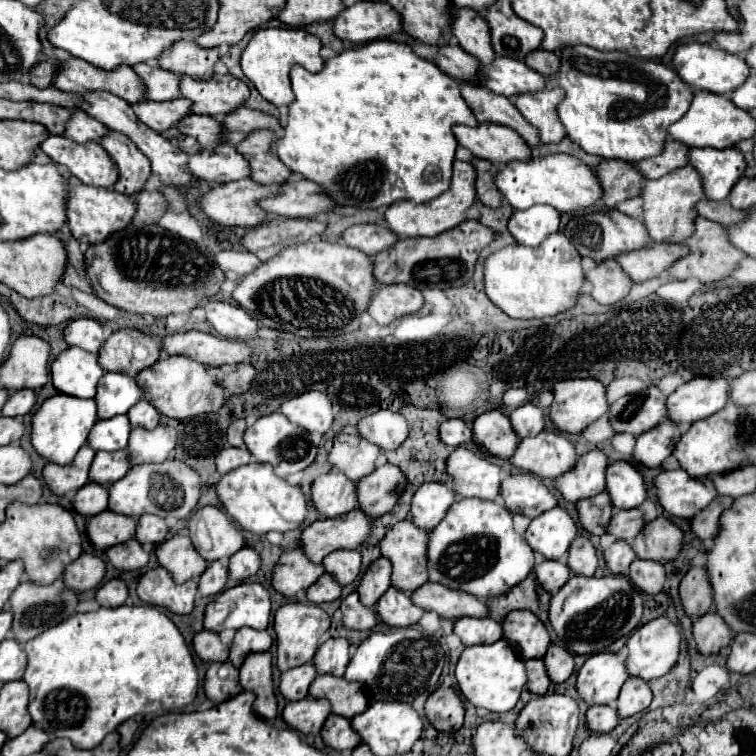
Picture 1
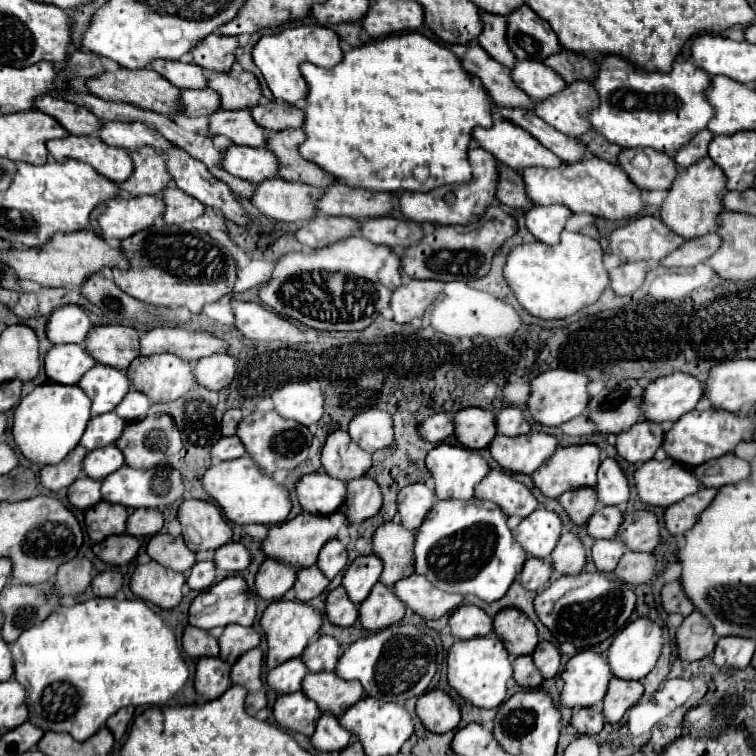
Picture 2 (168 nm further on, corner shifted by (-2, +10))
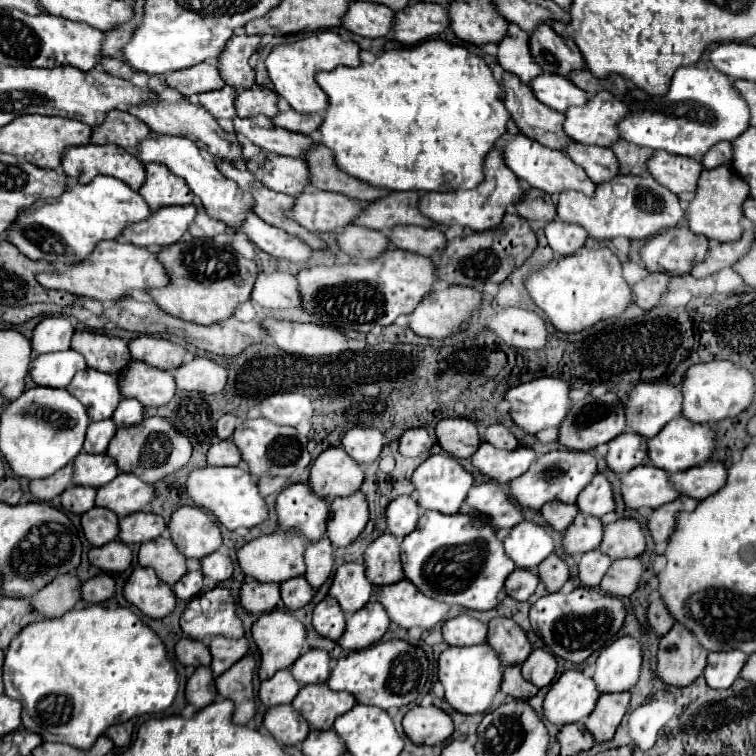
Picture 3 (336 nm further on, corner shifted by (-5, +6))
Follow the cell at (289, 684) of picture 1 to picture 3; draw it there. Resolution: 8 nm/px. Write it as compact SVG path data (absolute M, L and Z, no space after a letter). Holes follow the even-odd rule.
M279 670L273 678L261 682L259 698L265 706L277 706L277 704L289 704L299 694L301 684L293 678L291 670Z

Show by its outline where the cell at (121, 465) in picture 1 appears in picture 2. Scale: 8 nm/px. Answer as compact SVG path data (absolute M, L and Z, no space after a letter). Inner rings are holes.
M110 444L110 446L96 448L96 450L88 452L82 462L82 470L88 478L104 480L108 474L116 472L122 464L124 464L122 452L114 444Z

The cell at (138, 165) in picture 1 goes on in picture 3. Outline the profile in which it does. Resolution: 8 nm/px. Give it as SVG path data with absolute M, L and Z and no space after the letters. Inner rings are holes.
M147 164L145 170L147 170L147 178L139 188L139 194L149 204L151 212L161 206L173 206L173 204L183 206L195 200L185 180L181 180L179 176L173 176L169 168L161 164Z

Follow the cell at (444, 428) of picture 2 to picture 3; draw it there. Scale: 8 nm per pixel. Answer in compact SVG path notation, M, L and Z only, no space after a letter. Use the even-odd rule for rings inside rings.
M411 428L411 430L405 430L405 434L399 438L397 450L403 456L415 458L421 454L427 454L433 444L437 444L435 432L429 432L427 428Z

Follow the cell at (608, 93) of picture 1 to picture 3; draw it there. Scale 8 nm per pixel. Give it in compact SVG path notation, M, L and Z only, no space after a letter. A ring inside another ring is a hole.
M677 68L665 96L649 96L645 90L633 86L621 102L627 106L627 116L617 124L621 140L695 160L701 160L713 144L721 140L731 142L749 128L749 108L745 108L745 100L733 92L733 82L715 68Z

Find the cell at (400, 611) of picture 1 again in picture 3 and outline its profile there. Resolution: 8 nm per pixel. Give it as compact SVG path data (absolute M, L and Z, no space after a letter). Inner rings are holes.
M379 602L365 604L359 612L347 616L347 628L345 634L337 640L337 644L345 650L359 650L367 648L373 642L379 642L383 634L387 632L391 620L385 608L381 608Z

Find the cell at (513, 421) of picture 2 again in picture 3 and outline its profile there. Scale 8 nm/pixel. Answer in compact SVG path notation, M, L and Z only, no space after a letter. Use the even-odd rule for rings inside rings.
M503 424L489 426L483 434L483 440L493 444L495 448L501 448L501 450L513 450L519 446L519 440L515 438L515 434L509 428L505 428Z

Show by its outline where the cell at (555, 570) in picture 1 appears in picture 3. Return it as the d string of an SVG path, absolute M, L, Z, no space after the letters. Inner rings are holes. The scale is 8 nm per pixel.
M515 568L511 574L509 574L509 580L507 580L507 586L505 586L505 592L523 602L523 600L529 600L529 596L537 590L537 584L539 584L539 576L535 570L525 570L525 568Z

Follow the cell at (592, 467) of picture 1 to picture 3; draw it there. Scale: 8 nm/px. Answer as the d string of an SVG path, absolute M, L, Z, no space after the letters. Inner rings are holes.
M563 448L563 450L553 450L553 452L537 458L533 468L529 468L529 472L525 472L525 476L519 476L517 480L509 482L509 486L511 486L513 498L521 506L539 510L543 504L547 504L551 500L559 500L565 504L577 502L579 492L593 480L595 474L597 474L597 460L589 452Z

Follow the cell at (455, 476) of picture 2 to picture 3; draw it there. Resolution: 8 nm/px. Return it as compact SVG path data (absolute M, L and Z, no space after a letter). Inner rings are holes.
M437 454L429 456L413 474L413 484L415 484L415 498L423 510L437 510L443 514L457 514L461 504L467 498L469 488L475 484L473 474L465 470L457 458L449 454Z

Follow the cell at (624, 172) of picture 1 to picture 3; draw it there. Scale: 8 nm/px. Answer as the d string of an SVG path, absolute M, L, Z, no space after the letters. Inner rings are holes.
M665 150L653 152L647 160L647 172L667 190L681 194L681 192L695 192L697 176L701 174L701 164L693 158L675 156Z

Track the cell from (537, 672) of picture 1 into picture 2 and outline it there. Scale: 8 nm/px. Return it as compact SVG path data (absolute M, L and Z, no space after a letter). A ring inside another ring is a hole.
M518 656L512 662L514 662L514 676L512 678L516 680L518 686L534 690L534 688L538 688L542 684L544 678L540 676L540 672L534 666L534 662L532 662L530 656Z

